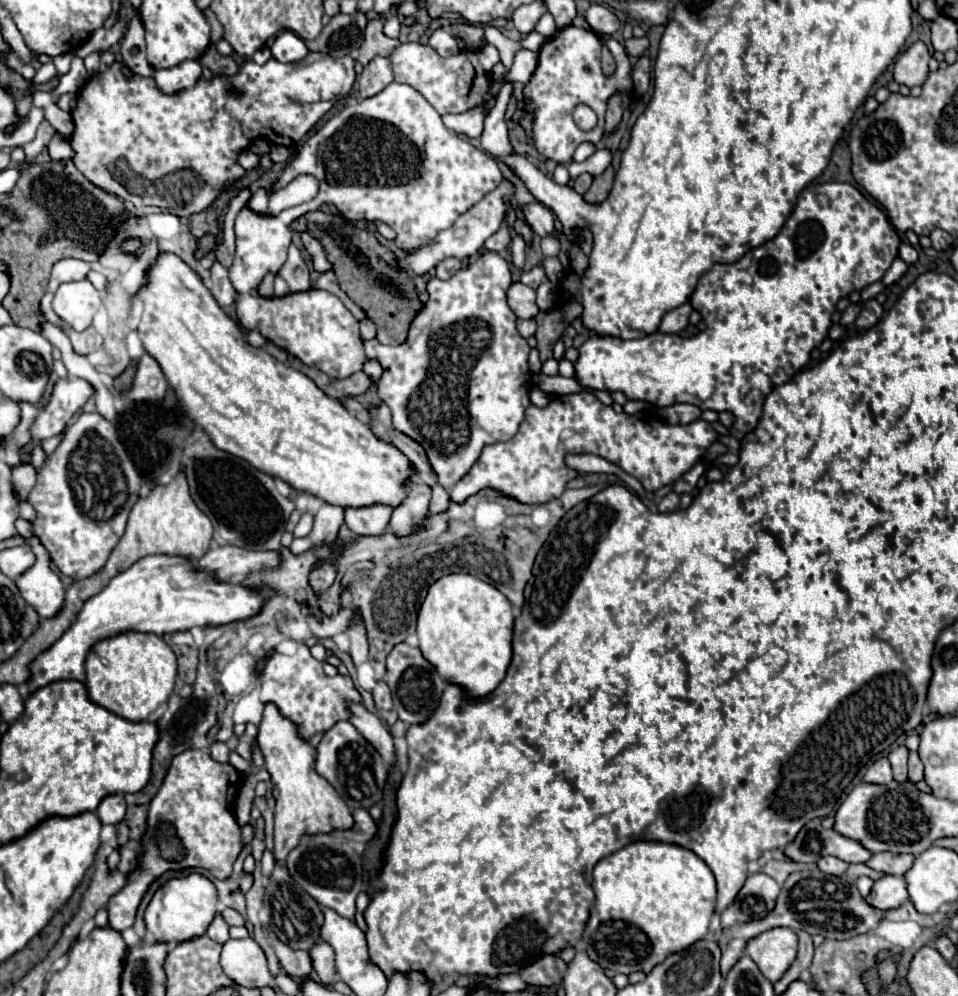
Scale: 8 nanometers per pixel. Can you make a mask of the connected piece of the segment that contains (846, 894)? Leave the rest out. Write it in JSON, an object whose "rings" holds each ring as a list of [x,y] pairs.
{"rings":[[[819,868],[793,872],[785,880],[781,894],[775,902],[775,908],[767,916],[763,916],[759,920],[745,922],[745,924],[737,924],[733,928],[723,928],[721,938],[717,942],[721,948],[721,976],[725,978],[727,972],[745,954],[745,946],[751,938],[755,938],[761,932],[767,932],[771,928],[787,926],[791,930],[805,930],[811,936],[821,934],[823,938],[847,940],[847,938],[865,934],[869,928],[875,928],[881,922],[881,918],[883,918],[883,912],[867,906],[867,902],[859,896],[859,890],[855,884],[845,882],[839,876],[823,874]]]}

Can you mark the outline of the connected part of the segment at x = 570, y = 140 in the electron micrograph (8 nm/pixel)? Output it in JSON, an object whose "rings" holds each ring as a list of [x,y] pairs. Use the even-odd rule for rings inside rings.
{"rings":[[[565,26],[565,28],[557,34],[557,38],[547,38],[547,42],[545,42],[545,44],[541,46],[541,50],[539,50],[537,68],[535,68],[531,80],[529,80],[529,82],[525,84],[525,88],[523,88],[523,102],[525,102],[525,110],[533,116],[533,142],[535,148],[537,148],[537,152],[543,154],[545,158],[557,162],[557,164],[567,164],[567,162],[571,162],[575,148],[577,148],[583,140],[585,140],[585,142],[599,142],[601,136],[603,136],[607,98],[609,98],[611,94],[615,94],[615,90],[619,90],[619,92],[631,92],[631,90],[633,90],[633,82],[631,82],[631,62],[629,62],[629,58],[627,58],[625,48],[623,48],[617,40],[613,40],[613,38],[607,40],[607,46],[611,48],[611,54],[613,54],[613,58],[615,58],[615,62],[617,62],[617,68],[615,68],[615,72],[613,72],[611,76],[605,76],[605,74],[601,72],[601,42],[599,42],[597,34],[591,32],[591,30],[577,28],[577,26]],[[579,104],[589,106],[589,108],[597,114],[597,118],[599,118],[597,126],[595,126],[593,130],[589,130],[589,132],[579,130],[579,128],[575,126],[575,122],[573,122],[573,110],[575,110],[575,106],[579,106]]]}

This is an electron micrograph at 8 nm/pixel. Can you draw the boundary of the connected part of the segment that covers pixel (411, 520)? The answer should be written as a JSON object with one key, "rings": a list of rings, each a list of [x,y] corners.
{"rings":[[[411,478],[405,482],[405,488],[407,496],[397,508],[393,508],[393,516],[389,522],[395,534],[409,534],[417,526],[415,520],[423,520],[429,514],[427,508],[431,500],[431,488],[427,484],[413,482]]]}

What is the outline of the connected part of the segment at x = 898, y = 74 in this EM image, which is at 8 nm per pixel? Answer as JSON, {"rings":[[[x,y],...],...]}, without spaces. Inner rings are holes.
{"rings":[[[915,42],[897,58],[893,70],[895,82],[905,84],[907,88],[921,86],[929,76],[929,60],[931,54],[927,52],[927,46],[923,42]]]}

